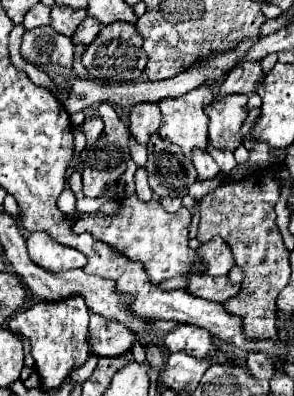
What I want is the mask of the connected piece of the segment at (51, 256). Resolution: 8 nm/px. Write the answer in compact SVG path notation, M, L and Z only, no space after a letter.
M33 232L27 240L27 252L31 260L49 272L67 272L71 268L83 268L87 264L85 254L55 242L49 234Z

